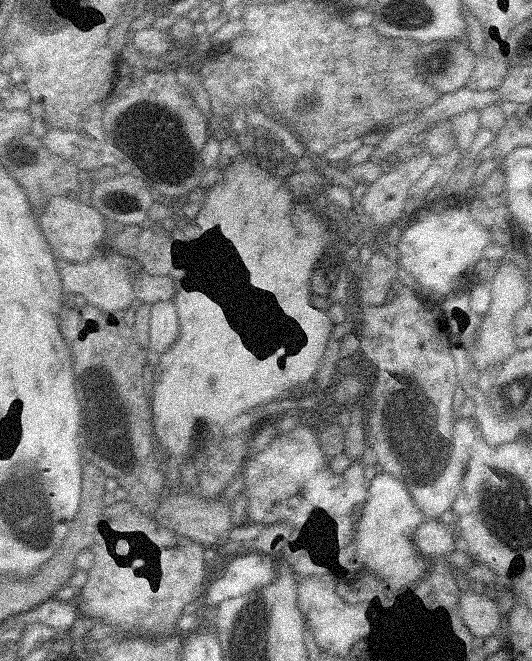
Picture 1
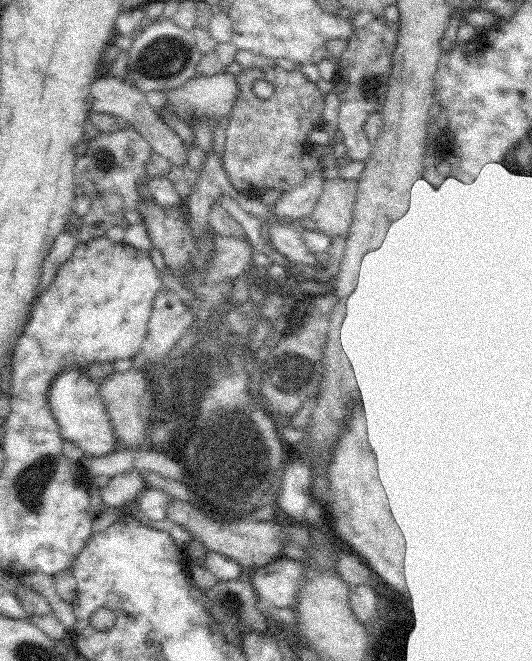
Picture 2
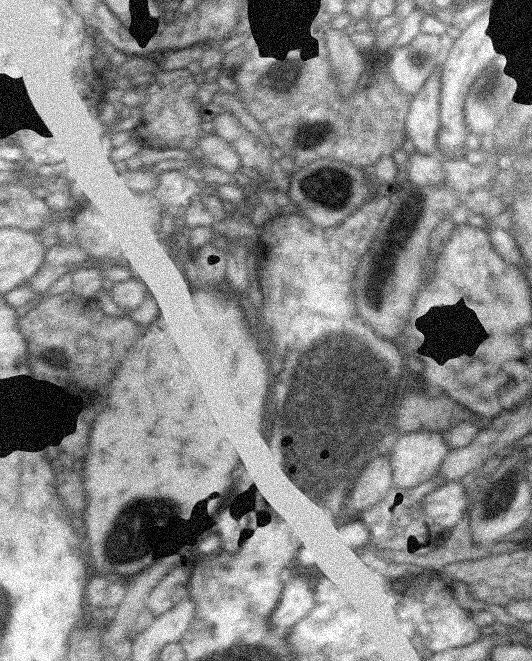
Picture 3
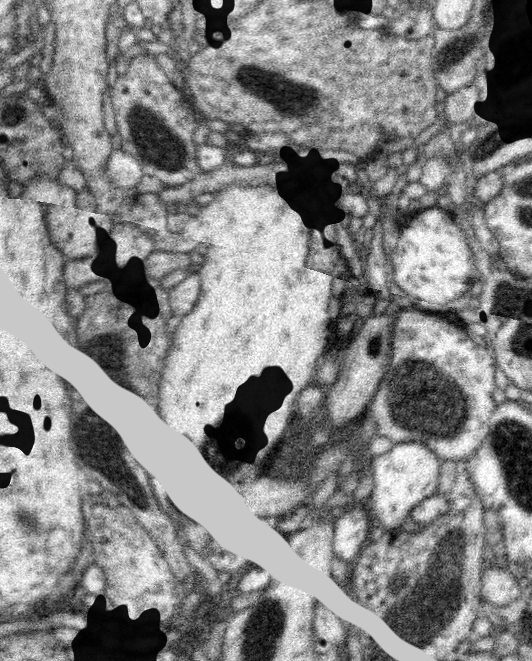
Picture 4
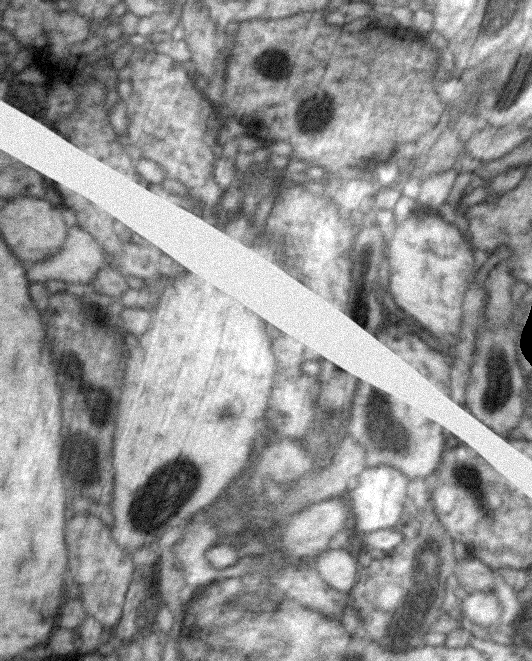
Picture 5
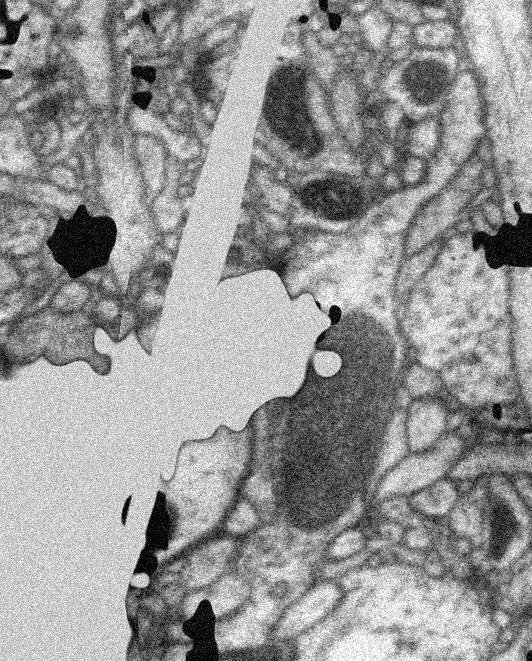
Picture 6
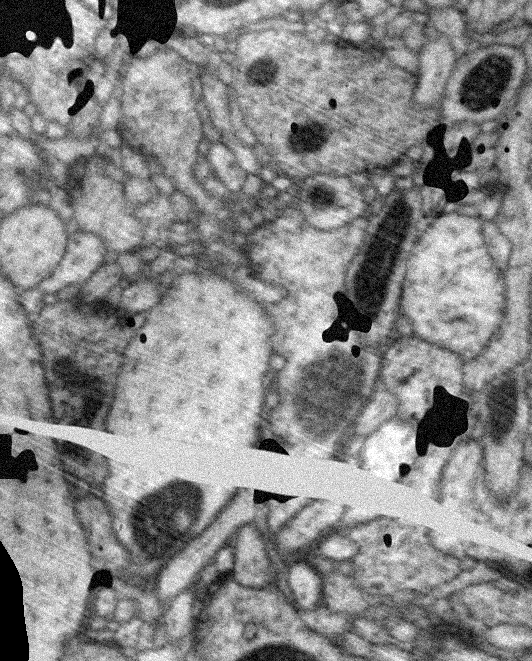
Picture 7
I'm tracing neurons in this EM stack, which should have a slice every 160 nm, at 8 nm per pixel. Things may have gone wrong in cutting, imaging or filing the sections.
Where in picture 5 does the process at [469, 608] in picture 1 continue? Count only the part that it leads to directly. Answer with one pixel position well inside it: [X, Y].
[484, 609]

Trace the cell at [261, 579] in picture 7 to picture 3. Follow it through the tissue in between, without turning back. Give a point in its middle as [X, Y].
[230, 524]

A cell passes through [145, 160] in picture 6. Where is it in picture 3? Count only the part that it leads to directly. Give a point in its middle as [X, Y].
[175, 189]

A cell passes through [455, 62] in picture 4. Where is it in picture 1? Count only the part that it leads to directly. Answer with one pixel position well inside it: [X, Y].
[447, 63]

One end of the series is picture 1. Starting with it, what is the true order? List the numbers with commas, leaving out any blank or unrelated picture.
1, 4, 5, 7, 3, 6, 2

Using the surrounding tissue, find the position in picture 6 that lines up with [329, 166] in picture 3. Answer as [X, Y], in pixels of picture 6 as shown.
[337, 175]

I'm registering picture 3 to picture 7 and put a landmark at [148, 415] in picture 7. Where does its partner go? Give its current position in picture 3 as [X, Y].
[140, 433]

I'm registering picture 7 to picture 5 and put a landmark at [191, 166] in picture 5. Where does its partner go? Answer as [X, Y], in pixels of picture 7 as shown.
[184, 167]

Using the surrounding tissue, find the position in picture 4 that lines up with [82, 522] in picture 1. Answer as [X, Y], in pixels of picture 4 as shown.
[81, 521]

